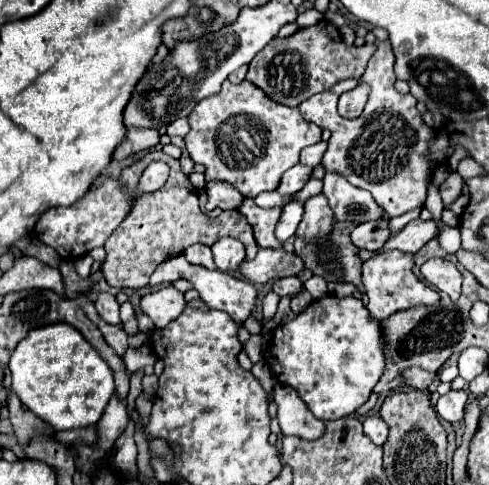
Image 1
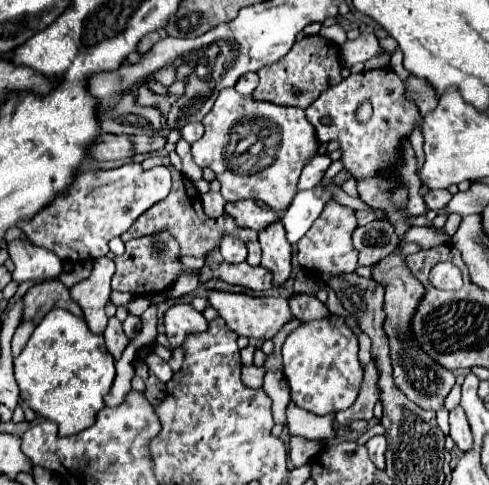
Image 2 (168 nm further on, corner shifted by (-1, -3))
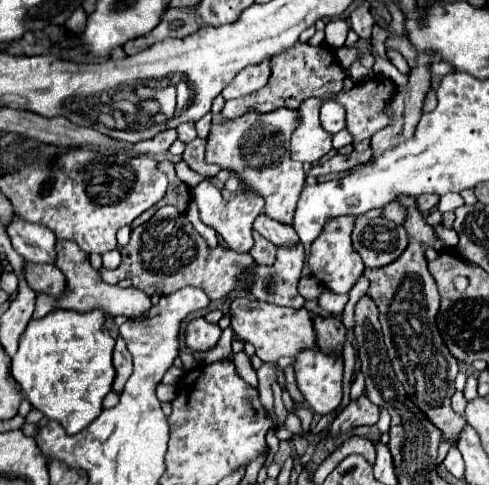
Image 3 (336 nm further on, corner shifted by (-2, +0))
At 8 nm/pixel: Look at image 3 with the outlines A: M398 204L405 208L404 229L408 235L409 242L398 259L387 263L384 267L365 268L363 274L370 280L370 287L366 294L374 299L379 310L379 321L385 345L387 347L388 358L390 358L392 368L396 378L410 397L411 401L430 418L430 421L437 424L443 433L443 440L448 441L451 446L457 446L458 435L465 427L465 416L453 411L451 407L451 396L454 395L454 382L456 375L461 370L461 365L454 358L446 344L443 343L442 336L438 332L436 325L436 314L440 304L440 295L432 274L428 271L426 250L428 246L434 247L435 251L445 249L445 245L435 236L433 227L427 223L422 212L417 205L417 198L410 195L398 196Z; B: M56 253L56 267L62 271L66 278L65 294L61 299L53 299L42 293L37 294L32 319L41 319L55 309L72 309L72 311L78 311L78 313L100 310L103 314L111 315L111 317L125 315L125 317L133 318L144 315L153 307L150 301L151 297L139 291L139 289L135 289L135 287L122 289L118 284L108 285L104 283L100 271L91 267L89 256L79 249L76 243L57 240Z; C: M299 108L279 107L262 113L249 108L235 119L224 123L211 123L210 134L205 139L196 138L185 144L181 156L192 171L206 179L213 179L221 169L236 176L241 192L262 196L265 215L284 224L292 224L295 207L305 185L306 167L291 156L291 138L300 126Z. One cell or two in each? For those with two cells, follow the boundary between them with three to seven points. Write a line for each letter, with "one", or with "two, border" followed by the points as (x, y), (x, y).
A: one
B: one
C: two, border (207, 138), (204, 144), (204, 159), (207, 163), (212, 163), (220, 169)

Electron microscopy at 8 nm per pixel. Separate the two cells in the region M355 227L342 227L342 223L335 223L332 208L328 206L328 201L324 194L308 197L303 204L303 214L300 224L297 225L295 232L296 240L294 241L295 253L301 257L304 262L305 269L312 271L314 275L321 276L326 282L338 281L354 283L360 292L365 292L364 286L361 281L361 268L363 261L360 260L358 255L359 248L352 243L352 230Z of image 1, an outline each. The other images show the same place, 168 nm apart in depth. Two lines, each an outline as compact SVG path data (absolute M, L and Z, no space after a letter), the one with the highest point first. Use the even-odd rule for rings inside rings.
M318 194L316 196L308 197L303 204L303 214L300 224L297 225L295 235L303 238L304 240L316 240L324 238L327 233L333 229L335 223L332 208L328 206L328 201L324 194Z
M334 223L333 229L324 238L304 240L296 236L294 241L295 253L301 257L305 269L314 275L321 276L326 282L338 281L354 283L360 292L365 292L361 281L361 268L363 261L358 255L359 248L352 243L352 230L355 227L342 227L342 223Z

